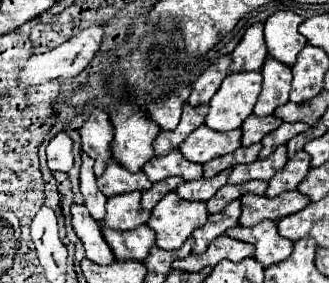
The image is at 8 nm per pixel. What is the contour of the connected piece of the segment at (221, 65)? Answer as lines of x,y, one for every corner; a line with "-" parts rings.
222,56
218,58
208,70
204,70
196,82
192,84
192,94
188,98
190,106
200,106
200,104
208,104
212,100
212,96
216,94
216,90
220,88
222,80
228,76
228,66
232,64
230,56

